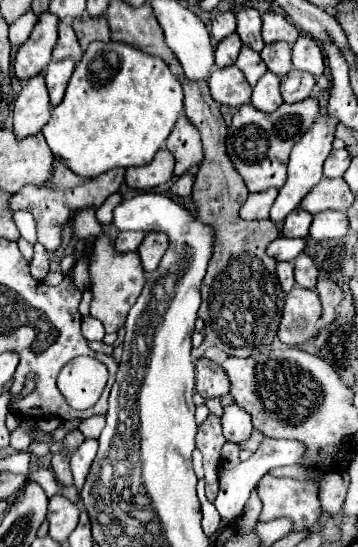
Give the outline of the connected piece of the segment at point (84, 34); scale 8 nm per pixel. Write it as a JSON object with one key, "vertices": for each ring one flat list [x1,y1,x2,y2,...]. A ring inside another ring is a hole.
{"vertices":[[102,16,96,18,72,18,72,28,80,40,82,50,88,48,90,42,94,40,102,40,108,42,110,40,110,28,108,24,104,24]]}

